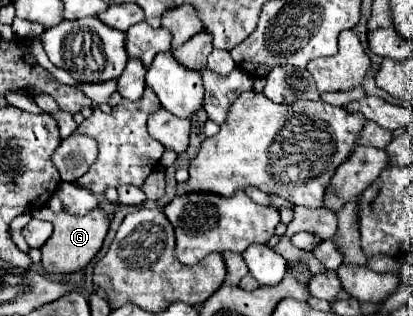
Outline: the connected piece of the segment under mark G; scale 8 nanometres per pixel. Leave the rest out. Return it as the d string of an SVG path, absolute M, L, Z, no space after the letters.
M42 207L42 209L34 211L32 215L36 219L44 219L54 225L52 237L40 249L42 251L42 267L48 275L70 275L70 273L84 269L92 261L92 257L100 251L104 237L108 233L108 225L110 225L104 209L90 211L90 215L84 215L84 217L76 217L76 215L68 215L66 211L52 213L48 207Z

